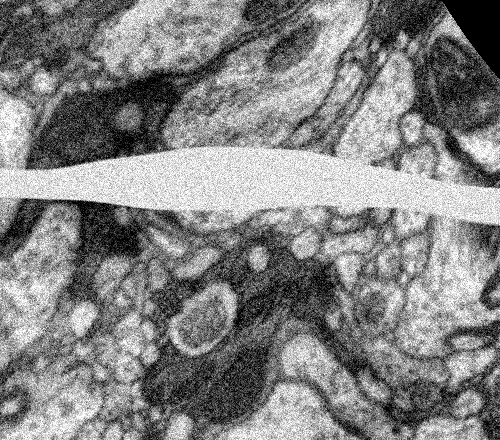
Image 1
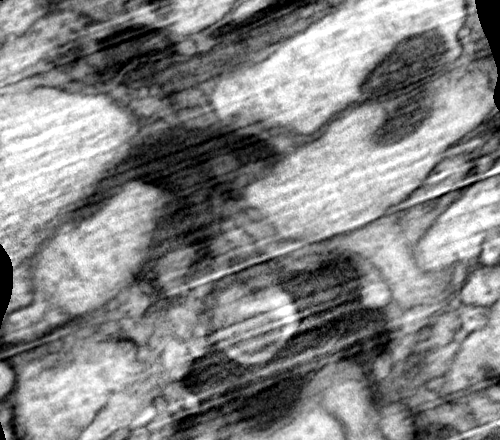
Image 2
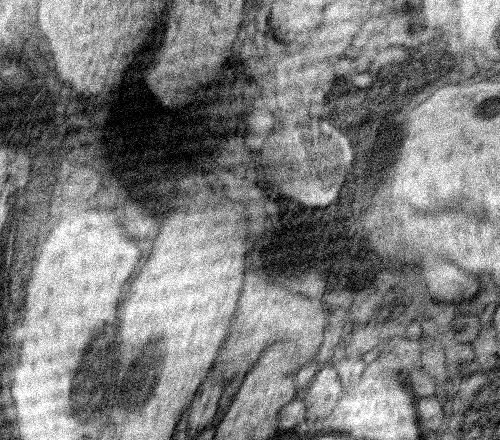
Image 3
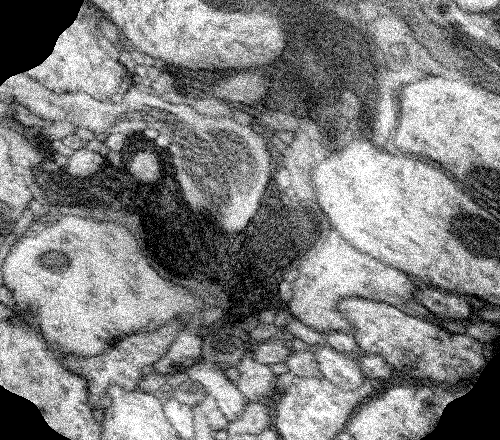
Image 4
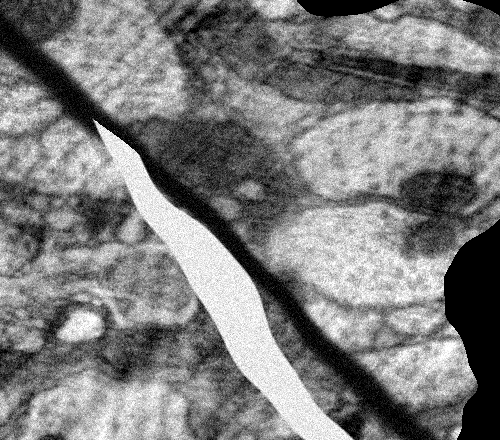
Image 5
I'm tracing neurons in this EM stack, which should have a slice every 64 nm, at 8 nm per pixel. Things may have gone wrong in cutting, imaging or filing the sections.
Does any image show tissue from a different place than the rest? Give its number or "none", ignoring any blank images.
none

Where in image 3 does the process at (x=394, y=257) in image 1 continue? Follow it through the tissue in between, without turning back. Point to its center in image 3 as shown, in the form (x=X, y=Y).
(x=363, y=340)

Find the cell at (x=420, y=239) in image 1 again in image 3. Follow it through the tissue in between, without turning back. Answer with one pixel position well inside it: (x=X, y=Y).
(x=349, y=370)

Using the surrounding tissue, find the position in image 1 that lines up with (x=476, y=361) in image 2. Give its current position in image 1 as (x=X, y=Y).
(x=426, y=313)

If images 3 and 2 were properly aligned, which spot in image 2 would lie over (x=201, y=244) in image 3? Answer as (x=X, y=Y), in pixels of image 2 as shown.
(x=313, y=191)

